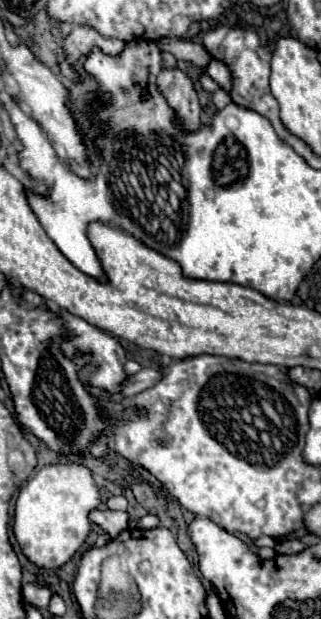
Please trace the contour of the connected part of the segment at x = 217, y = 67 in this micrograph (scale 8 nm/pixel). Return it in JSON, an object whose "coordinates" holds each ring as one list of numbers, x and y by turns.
{"coordinates":[[211,59,211,63,209,63,209,67,207,67,207,73,211,75,211,79,223,89,223,91,231,91,231,73,229,73,229,69,221,63,221,61,217,61,217,59]]}

